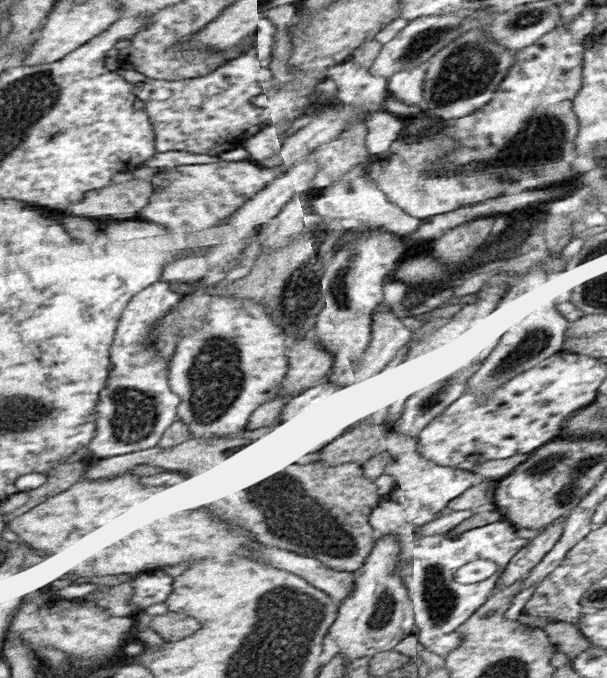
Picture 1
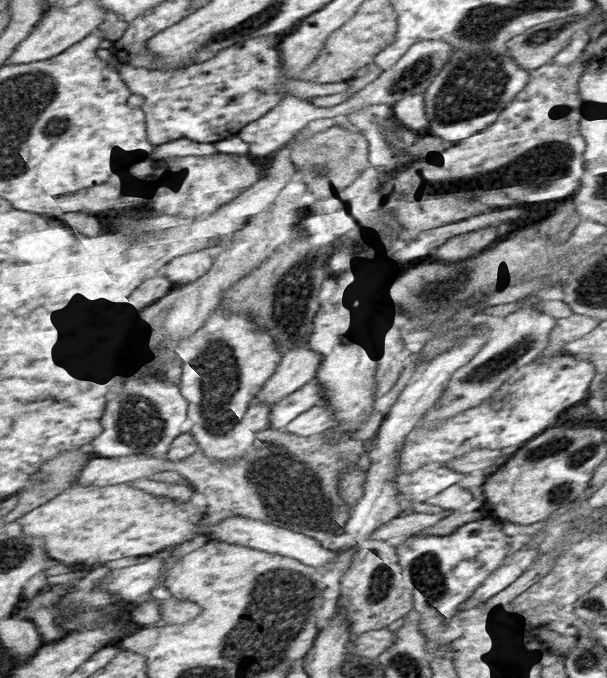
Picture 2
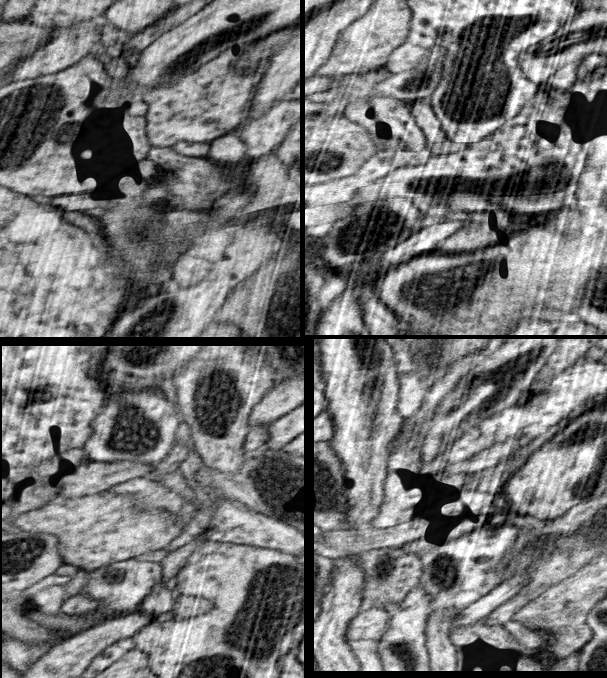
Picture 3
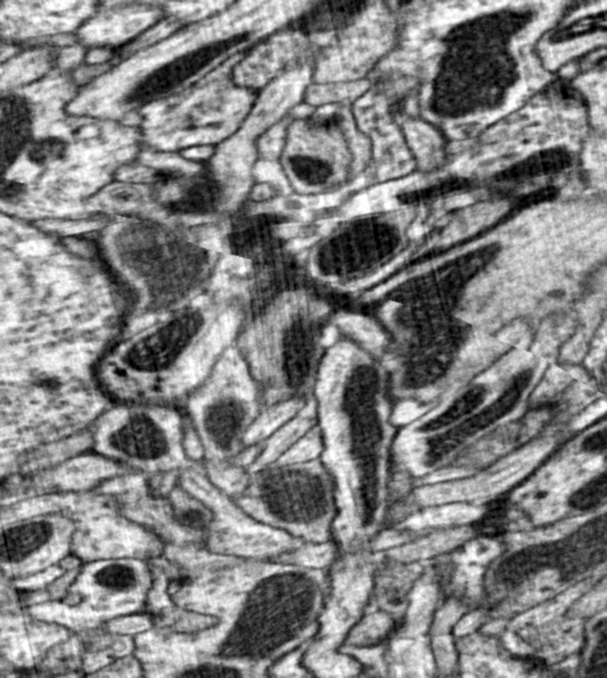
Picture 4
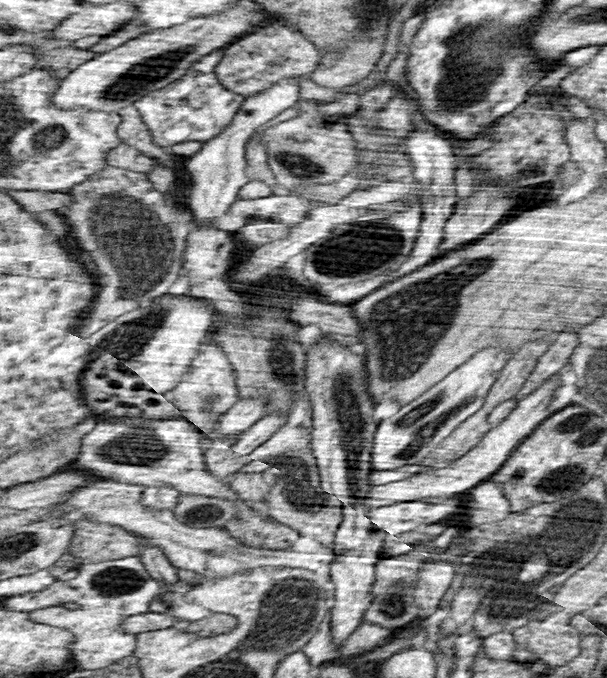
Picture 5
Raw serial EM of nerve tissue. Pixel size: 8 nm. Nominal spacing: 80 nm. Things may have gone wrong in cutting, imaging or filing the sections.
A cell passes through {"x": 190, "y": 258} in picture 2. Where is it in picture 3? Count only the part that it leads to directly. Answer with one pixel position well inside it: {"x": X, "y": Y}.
{"x": 187, "y": 272}

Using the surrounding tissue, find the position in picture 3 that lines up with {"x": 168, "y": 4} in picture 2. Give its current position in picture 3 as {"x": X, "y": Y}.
{"x": 169, "y": 9}

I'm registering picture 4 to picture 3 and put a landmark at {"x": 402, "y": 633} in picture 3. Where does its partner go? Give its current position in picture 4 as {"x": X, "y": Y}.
{"x": 408, "y": 636}

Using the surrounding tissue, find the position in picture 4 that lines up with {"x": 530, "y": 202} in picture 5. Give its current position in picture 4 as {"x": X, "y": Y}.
{"x": 539, "y": 193}

